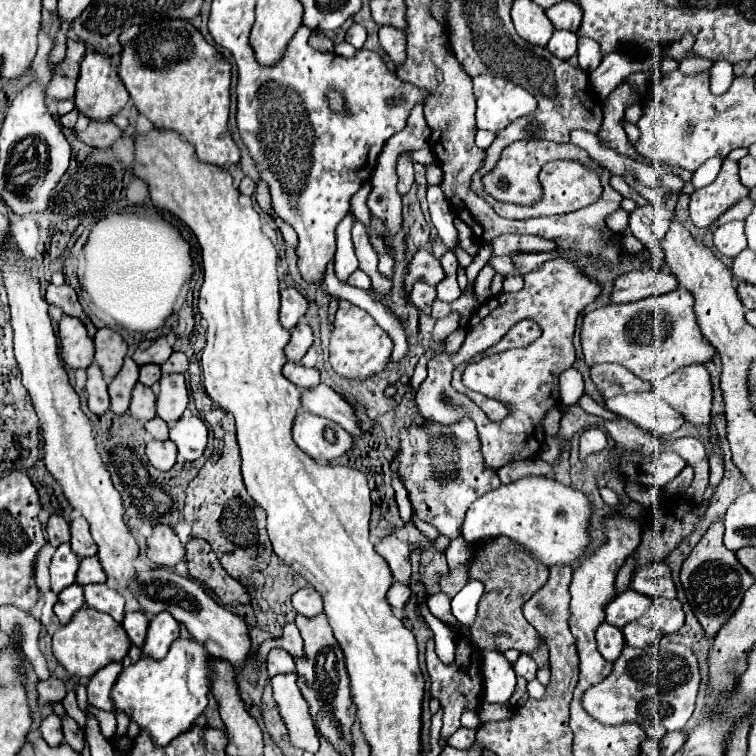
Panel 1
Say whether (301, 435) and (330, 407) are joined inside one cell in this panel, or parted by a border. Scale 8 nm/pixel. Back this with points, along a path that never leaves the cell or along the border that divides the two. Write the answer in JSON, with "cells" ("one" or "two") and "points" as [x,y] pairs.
{"cells":"two","points":[[301,409],[310,411],[313,415],[319,415],[319,417],[325,417],[325,419],[334,421],[349,433],[354,440]]}

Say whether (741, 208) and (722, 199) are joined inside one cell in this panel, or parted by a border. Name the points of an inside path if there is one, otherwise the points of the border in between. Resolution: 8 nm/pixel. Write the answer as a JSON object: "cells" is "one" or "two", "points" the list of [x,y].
{"cells":"two","points":[[710,228],[729,207],[732,207],[741,199],[748,198]]}

